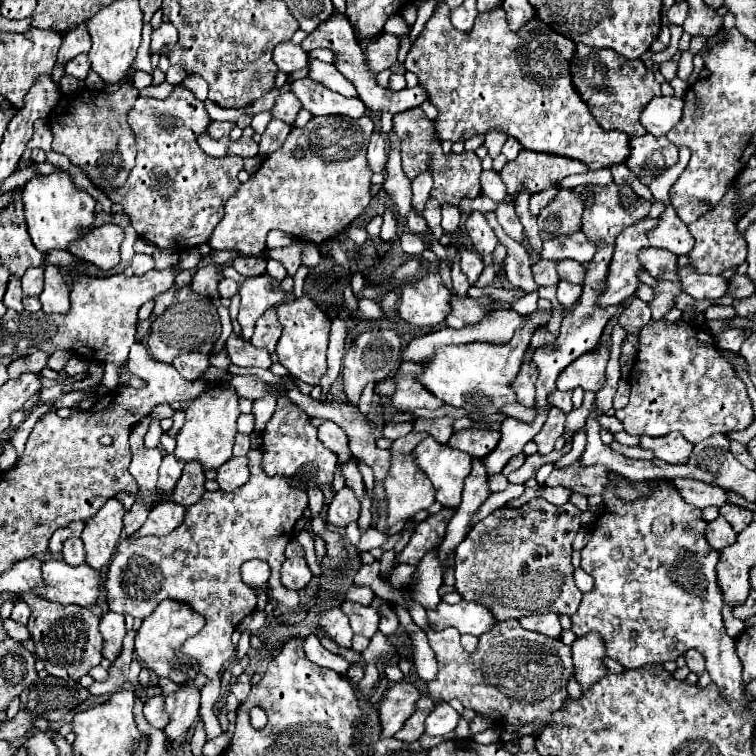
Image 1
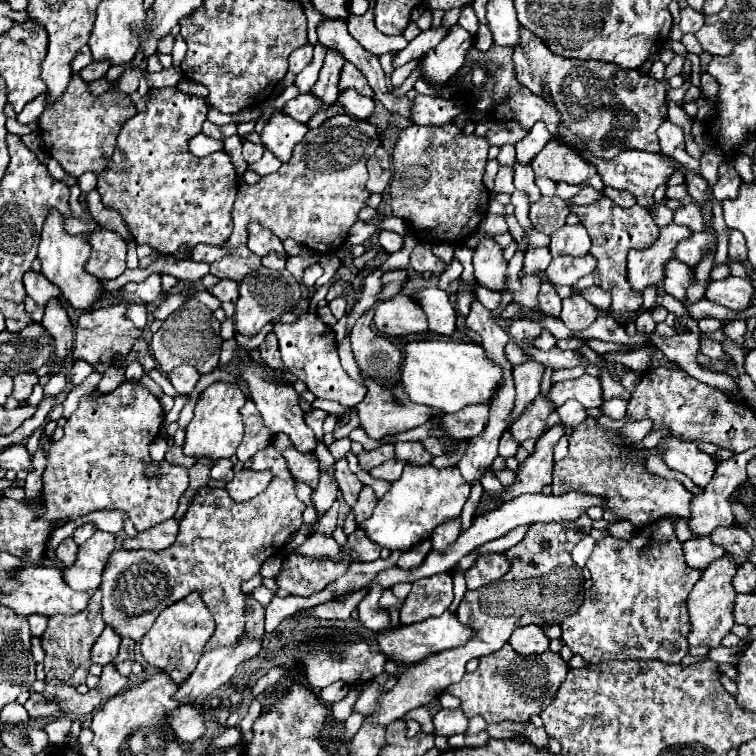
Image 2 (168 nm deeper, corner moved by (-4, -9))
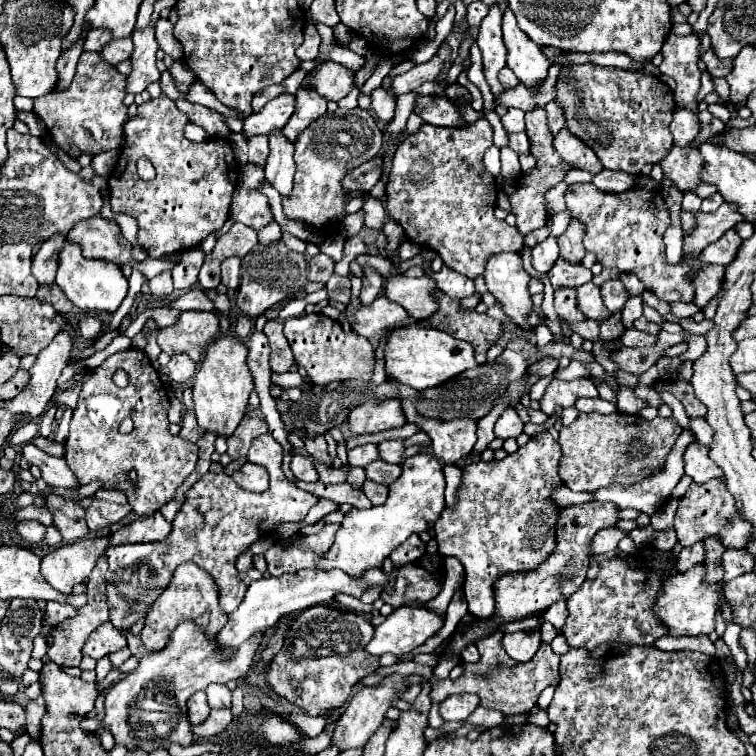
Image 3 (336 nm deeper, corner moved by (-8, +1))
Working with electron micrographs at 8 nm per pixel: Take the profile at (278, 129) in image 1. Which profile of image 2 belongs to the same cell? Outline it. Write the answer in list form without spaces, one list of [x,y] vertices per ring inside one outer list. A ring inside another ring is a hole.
[[[264,150],[264,156],[262,156],[258,162],[254,162],[252,166],[248,166],[248,168],[252,168],[254,172],[258,172],[260,176],[266,176],[266,174],[276,172],[280,166],[282,166],[282,162],[280,162],[272,152]]]

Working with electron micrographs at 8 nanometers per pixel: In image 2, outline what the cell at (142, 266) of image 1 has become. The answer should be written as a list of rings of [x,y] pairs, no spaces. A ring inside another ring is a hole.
[[[154,272],[144,282],[140,282],[138,290],[136,290],[136,296],[142,302],[154,302],[160,296],[160,274]]]

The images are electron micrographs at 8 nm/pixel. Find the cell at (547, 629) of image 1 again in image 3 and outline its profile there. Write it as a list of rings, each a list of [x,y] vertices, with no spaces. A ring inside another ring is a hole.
[[[514,632],[514,634],[504,634],[502,646],[506,654],[516,660],[516,662],[528,662],[536,654],[540,646],[540,634],[526,634],[526,632]]]

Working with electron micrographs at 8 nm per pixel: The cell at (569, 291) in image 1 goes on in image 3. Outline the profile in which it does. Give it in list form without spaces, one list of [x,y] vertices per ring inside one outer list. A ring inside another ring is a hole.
[[[588,282],[588,284],[580,286],[576,292],[578,292],[578,308],[586,314],[586,318],[600,320],[600,322],[610,318],[610,312],[604,306],[602,296],[600,296],[600,286]]]

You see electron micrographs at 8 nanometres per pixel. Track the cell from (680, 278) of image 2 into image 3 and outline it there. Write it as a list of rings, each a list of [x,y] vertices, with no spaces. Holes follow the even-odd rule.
[[[710,264],[710,266],[704,266],[700,268],[694,278],[692,278],[692,284],[696,286],[696,296],[694,296],[694,304],[704,308],[720,290],[720,284],[722,284],[722,278],[724,278],[724,268],[716,266],[716,264]]]

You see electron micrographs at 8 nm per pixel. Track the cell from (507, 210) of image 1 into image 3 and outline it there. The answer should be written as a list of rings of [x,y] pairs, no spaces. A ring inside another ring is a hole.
[[[550,236],[546,238],[544,242],[536,244],[534,250],[532,250],[532,266],[538,270],[538,272],[548,272],[552,268],[552,264],[558,260],[558,244],[556,244],[556,238]]]

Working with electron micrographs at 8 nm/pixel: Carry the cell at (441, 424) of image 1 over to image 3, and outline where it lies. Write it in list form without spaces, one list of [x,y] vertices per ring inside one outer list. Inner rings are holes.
[[[388,440],[388,442],[382,442],[378,444],[378,452],[380,452],[380,458],[384,462],[390,462],[390,464],[398,464],[402,454],[404,454],[404,446],[402,446],[402,440]]]

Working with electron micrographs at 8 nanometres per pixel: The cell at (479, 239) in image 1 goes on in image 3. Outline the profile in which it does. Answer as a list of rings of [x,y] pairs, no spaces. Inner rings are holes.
[[[502,252],[488,260],[484,280],[488,290],[502,304],[502,310],[510,320],[522,328],[532,332],[534,328],[528,324],[528,314],[532,312],[532,296],[528,292],[530,274],[522,268],[520,254]]]

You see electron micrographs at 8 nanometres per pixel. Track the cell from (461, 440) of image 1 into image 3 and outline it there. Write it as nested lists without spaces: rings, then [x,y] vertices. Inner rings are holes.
[[[506,408],[504,414],[498,418],[498,422],[494,426],[494,434],[496,434],[496,438],[502,438],[502,440],[506,440],[510,436],[516,438],[516,436],[522,434],[522,428],[524,428],[524,424],[522,424],[520,416],[516,414],[516,410]]]

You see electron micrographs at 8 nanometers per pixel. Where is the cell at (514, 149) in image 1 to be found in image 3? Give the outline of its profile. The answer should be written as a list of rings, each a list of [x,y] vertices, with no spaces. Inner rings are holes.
[[[554,100],[546,104],[546,112],[548,112],[548,126],[552,134],[556,134],[560,128],[564,128],[564,114],[560,112],[560,106]]]

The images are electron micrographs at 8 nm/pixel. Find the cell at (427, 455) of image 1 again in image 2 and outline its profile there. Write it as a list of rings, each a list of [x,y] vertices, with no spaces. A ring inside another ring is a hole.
[[[406,466],[402,476],[392,482],[390,490],[378,500],[372,516],[360,526],[366,530],[366,536],[388,550],[410,550],[420,540],[428,538],[430,532],[448,520],[460,516],[462,506],[470,494],[470,484],[464,482],[460,470],[452,468],[434,468],[426,466]]]

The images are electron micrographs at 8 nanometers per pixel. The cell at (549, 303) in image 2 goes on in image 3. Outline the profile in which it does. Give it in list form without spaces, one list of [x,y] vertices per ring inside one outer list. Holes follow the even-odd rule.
[[[572,288],[554,292],[554,310],[564,320],[584,320],[584,314],[576,308],[576,290]]]

